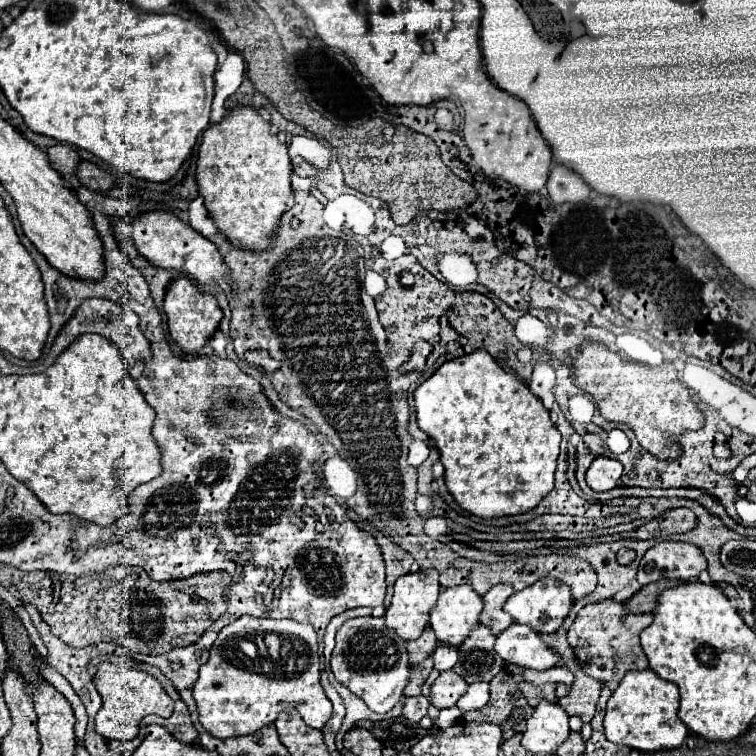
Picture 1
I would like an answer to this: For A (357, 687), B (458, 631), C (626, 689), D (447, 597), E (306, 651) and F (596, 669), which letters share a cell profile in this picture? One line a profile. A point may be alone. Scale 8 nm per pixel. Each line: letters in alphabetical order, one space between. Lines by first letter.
A
B D
C
E
F

